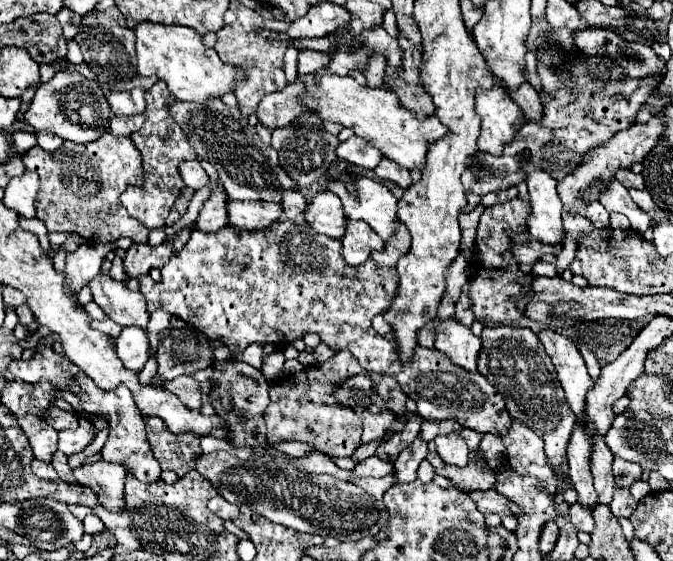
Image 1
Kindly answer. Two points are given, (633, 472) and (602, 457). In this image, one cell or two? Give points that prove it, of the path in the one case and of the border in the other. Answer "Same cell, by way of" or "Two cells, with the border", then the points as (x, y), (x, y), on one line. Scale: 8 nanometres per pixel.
Two cells, with the border (615, 456), (612, 463), (612, 467), (617, 488)

